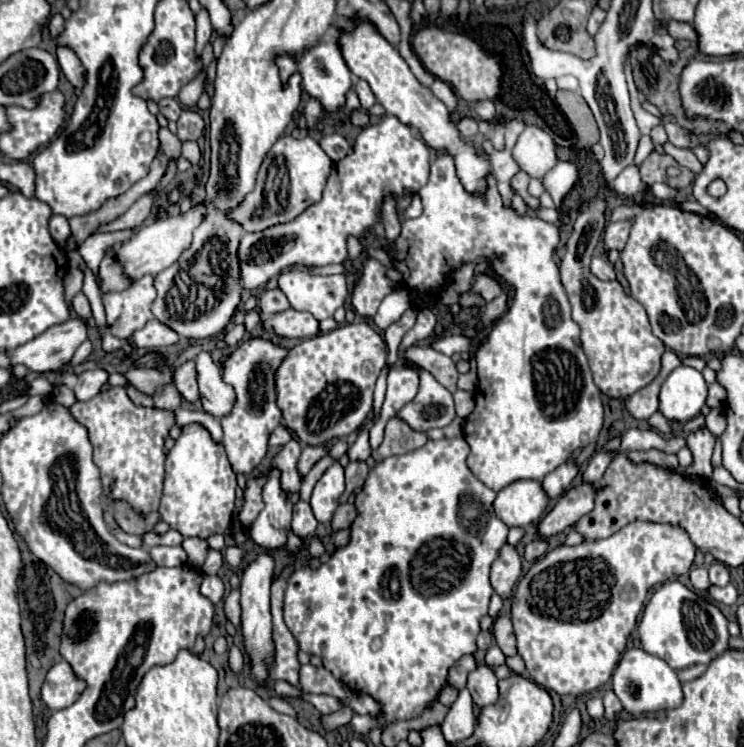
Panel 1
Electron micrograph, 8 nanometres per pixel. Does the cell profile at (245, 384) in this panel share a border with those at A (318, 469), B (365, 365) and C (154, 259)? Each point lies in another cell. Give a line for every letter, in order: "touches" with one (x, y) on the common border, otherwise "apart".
A: apart
B: touches (274, 388)
C: apart

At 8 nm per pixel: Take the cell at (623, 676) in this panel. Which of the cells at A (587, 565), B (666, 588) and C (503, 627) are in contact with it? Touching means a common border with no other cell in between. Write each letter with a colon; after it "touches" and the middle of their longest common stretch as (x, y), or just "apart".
A: touches (616, 665)
B: touches (657, 656)
C: apart

